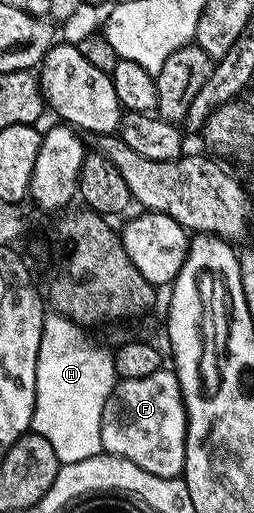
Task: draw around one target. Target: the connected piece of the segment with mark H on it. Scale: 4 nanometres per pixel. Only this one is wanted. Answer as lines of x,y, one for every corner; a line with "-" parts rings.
47,314
43,317
30,431
49,441
60,464
81,462
103,452
101,414
117,383
114,355
98,348
83,332
86,331
68,316

